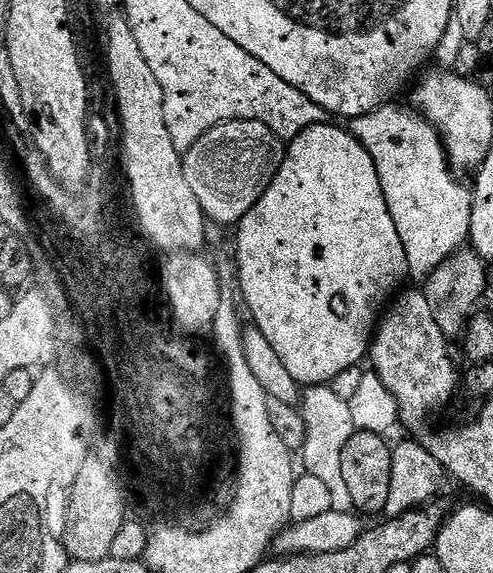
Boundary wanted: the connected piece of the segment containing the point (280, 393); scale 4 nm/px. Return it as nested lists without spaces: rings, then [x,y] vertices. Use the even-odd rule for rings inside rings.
[[[242,326],[242,345],[248,365],[255,373],[256,380],[263,385],[269,398],[284,403],[299,404],[299,410],[305,419],[305,428],[307,429],[303,448],[304,470],[308,474],[319,477],[327,485],[328,492],[331,493],[332,510],[352,512],[351,493],[347,489],[347,484],[343,482],[343,449],[347,449],[347,441],[351,441],[355,430],[351,421],[349,401],[339,397],[329,385],[306,387],[302,391],[295,381],[295,377],[291,377],[291,373],[287,373],[287,365],[283,365],[279,353],[275,353],[275,349],[271,349],[271,341],[267,341],[267,337],[263,337],[263,333],[258,327]],[[301,394],[305,394],[302,399]]]

